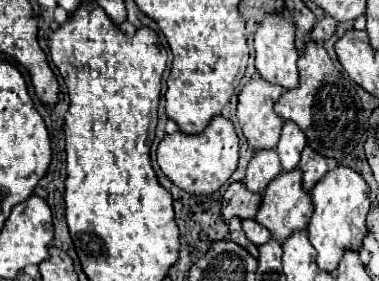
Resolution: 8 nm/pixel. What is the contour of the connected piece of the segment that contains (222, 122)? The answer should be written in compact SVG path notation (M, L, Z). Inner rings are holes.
M216 115L200 135L176 131L166 135L156 151L158 165L178 187L196 195L210 195L218 191L234 173L238 165L238 135L228 117Z

